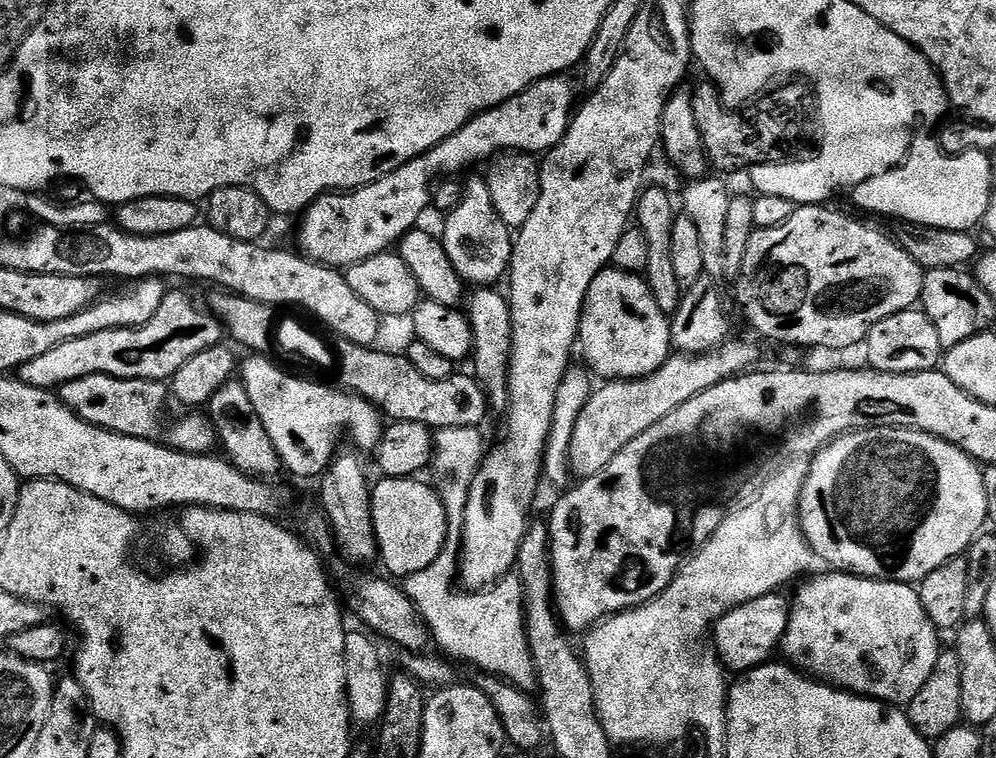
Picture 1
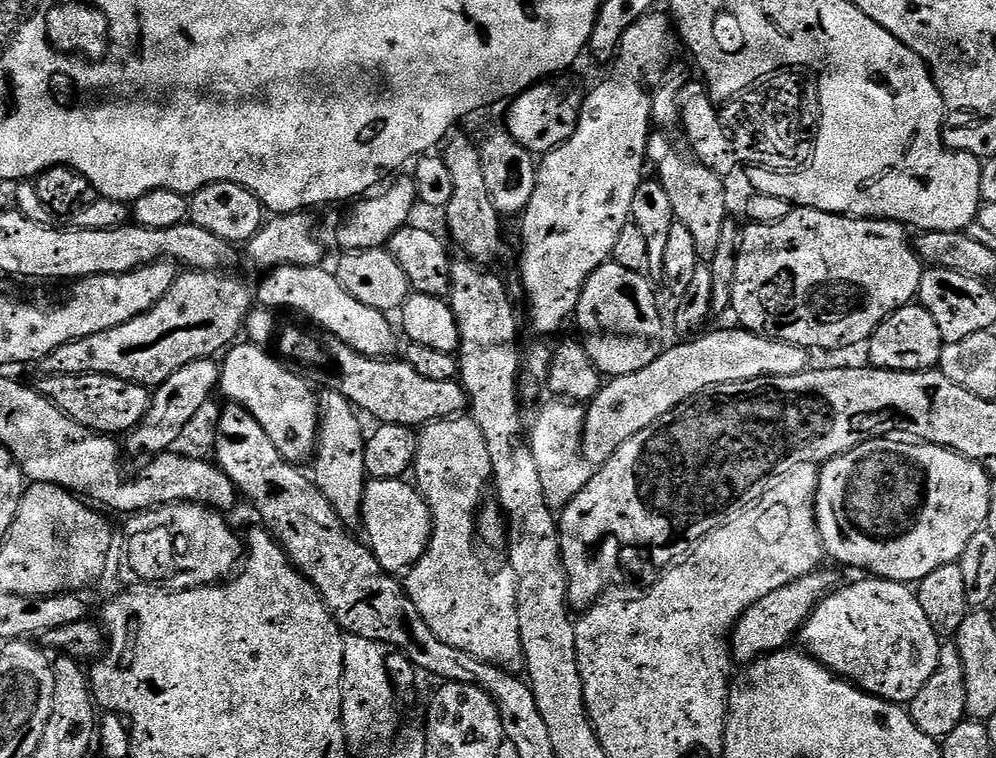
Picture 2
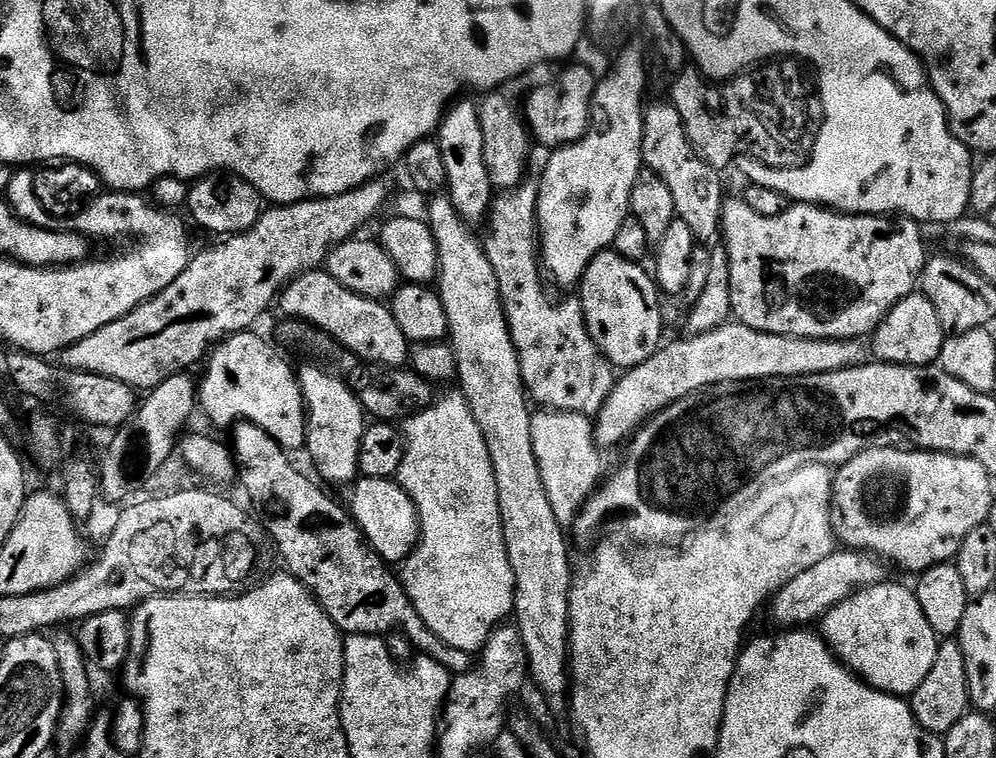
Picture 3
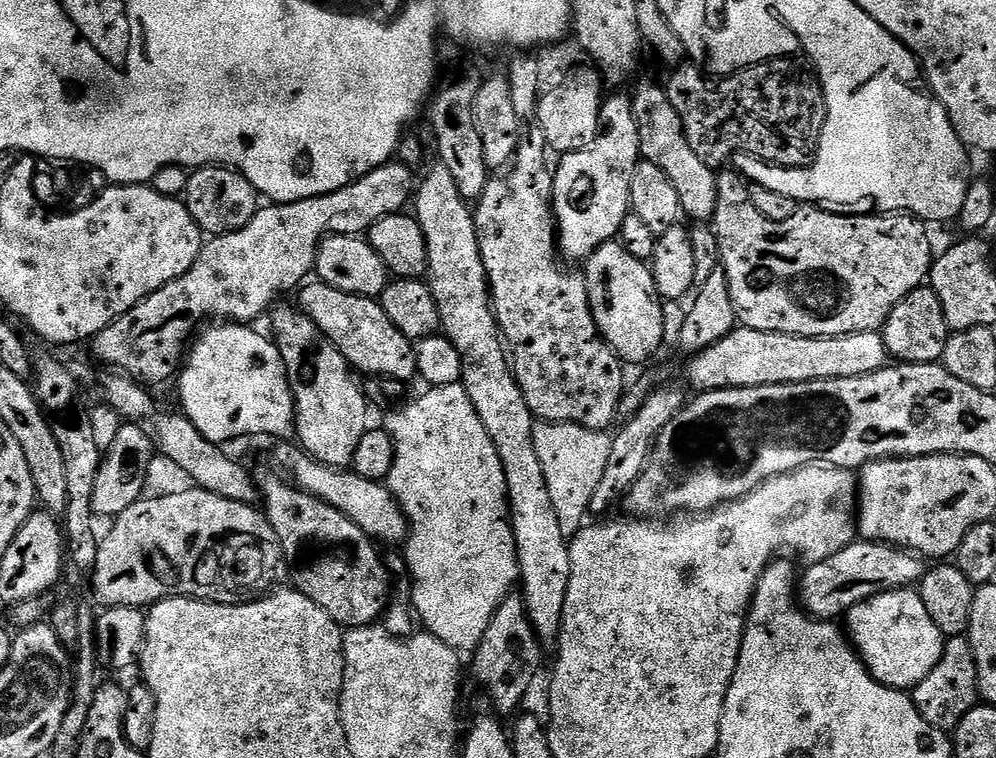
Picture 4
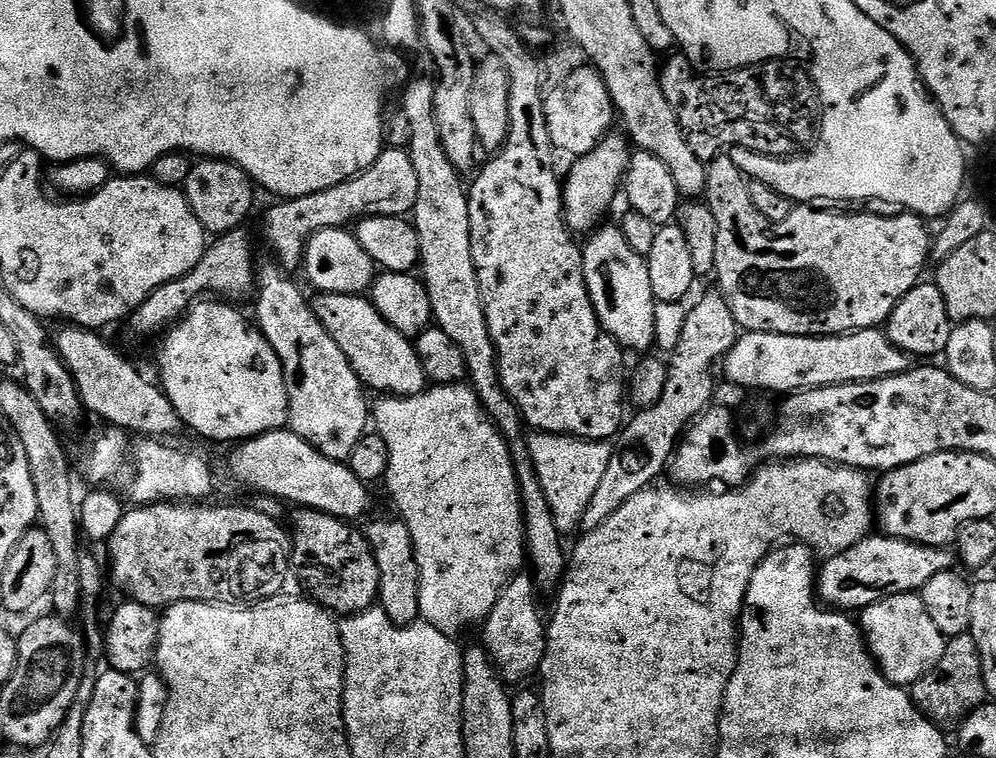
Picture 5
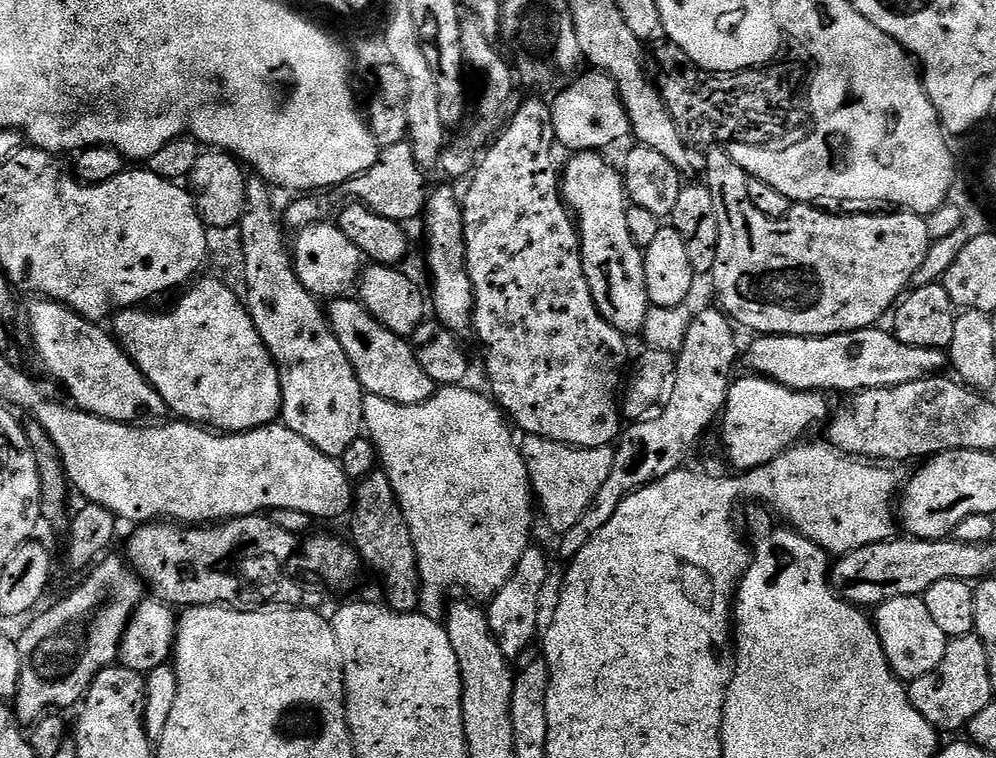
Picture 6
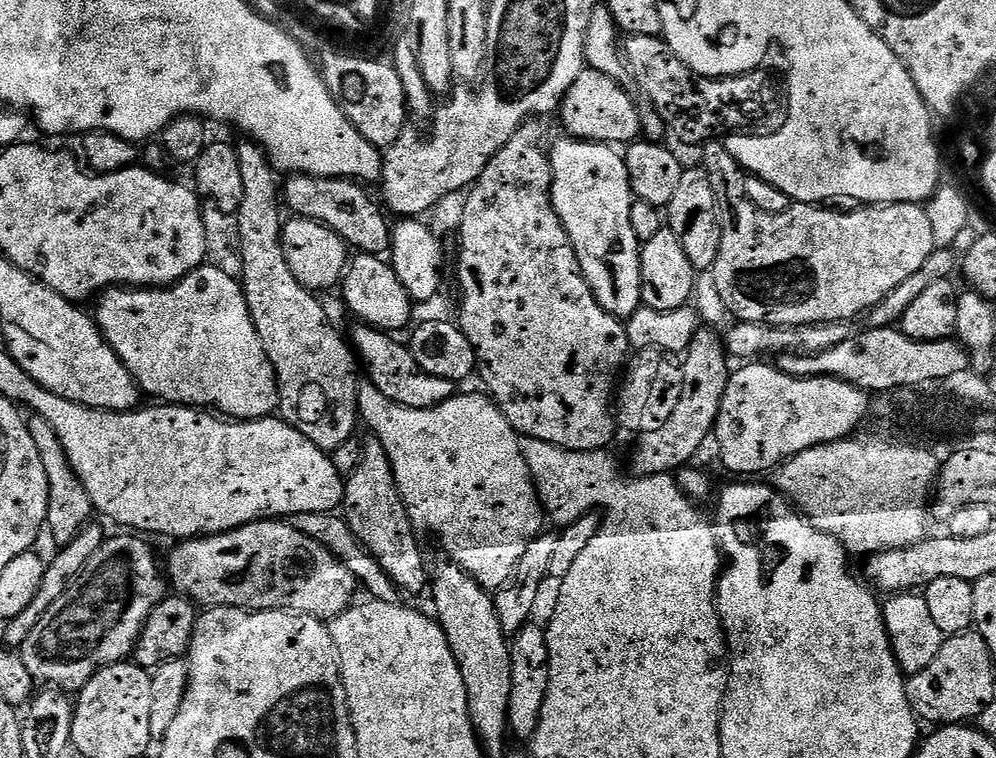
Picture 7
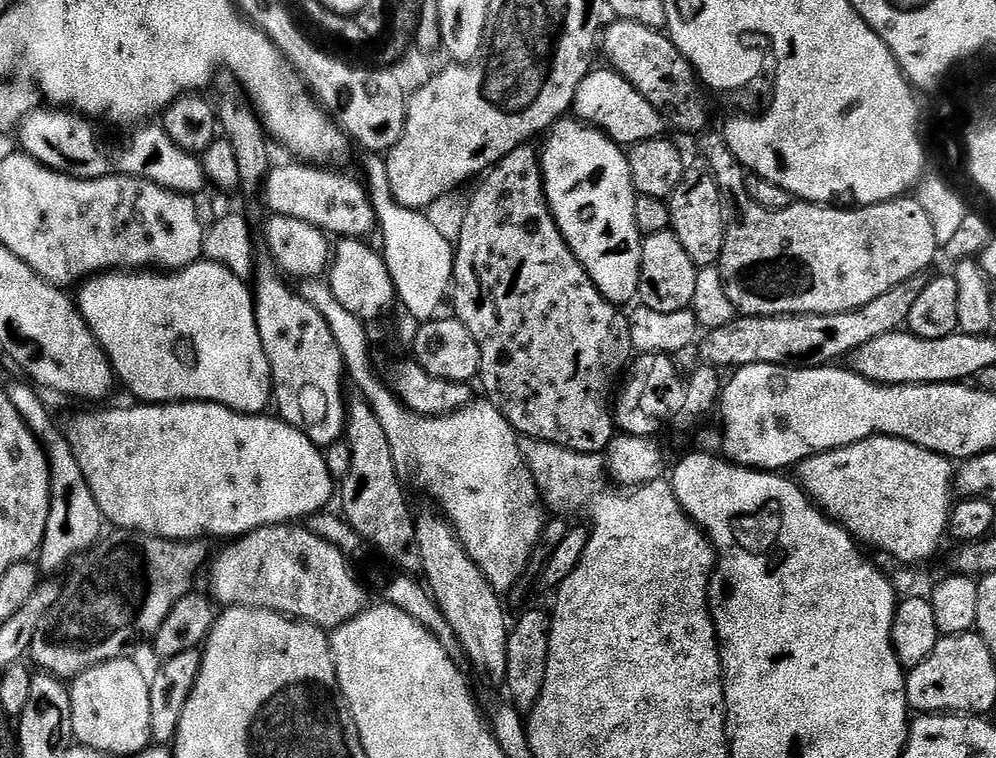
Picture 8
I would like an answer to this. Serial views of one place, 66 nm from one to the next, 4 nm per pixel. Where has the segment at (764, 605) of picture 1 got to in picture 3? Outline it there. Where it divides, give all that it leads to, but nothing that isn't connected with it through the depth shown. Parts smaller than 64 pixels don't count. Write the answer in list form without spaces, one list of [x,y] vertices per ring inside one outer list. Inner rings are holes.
[[[837,550],[830,558],[822,558],[818,566],[810,566],[810,570],[802,570],[798,578],[794,578],[786,586],[782,586],[770,601],[772,616],[784,630],[800,630],[812,623],[823,621],[824,615],[838,602],[846,602],[854,594],[866,590],[875,584],[883,584],[889,579],[889,565],[879,556],[871,552],[855,550]]]

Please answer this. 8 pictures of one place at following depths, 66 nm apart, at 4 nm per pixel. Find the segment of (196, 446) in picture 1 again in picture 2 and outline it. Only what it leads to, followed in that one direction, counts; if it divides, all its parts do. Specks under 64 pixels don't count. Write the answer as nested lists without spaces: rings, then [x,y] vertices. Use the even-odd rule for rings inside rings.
[[[93,372],[70,374],[69,376],[44,374],[41,377],[40,381],[35,381],[34,387],[36,391],[51,400],[53,404],[58,405],[74,422],[86,426],[92,432],[101,434],[117,434],[116,432],[121,432],[121,434],[127,434],[133,428],[137,428],[144,420],[145,414],[148,413],[149,389],[143,384],[135,384],[133,380],[123,380],[117,376],[94,374]]]

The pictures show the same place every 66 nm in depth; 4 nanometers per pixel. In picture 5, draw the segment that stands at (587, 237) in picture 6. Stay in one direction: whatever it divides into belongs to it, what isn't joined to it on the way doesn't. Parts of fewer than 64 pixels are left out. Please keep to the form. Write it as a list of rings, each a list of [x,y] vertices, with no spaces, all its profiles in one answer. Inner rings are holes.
[[[618,226],[603,228],[593,231],[590,236],[592,241],[588,245],[585,243],[582,248],[590,302],[600,325],[620,343],[621,348],[629,353],[647,353],[647,348],[652,348],[656,343],[655,308],[658,303],[650,286],[648,261],[634,254],[634,249],[630,247],[630,242],[626,242]]]

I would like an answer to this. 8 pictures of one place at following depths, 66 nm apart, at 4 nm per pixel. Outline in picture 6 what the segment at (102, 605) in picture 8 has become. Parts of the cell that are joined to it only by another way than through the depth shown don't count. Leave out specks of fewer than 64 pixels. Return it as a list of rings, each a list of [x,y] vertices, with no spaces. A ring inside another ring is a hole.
[[[105,555],[83,577],[84,584],[78,585],[65,600],[58,601],[49,612],[42,613],[25,630],[22,644],[25,649],[32,648],[32,656],[25,655],[22,659],[20,689],[16,691],[14,697],[14,715],[21,725],[35,725],[46,716],[49,711],[47,708],[60,710],[56,708],[74,707],[75,709],[88,695],[92,679],[100,673],[100,669],[113,667],[117,663],[124,631],[132,615],[135,614],[136,608],[145,599],[146,585],[123,555],[112,555]]]

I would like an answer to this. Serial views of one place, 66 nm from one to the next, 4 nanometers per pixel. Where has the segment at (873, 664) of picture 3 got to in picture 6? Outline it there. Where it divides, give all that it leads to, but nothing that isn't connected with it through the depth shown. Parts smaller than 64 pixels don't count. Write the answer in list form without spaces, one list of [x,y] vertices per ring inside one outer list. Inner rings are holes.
[[[921,597],[894,598],[879,605],[875,612],[876,633],[884,647],[888,664],[899,680],[911,682],[922,678],[922,674],[930,674],[930,670],[942,662],[942,654],[946,654],[950,638],[942,634],[941,628],[934,623],[934,618],[930,618],[930,610],[926,610]]]

